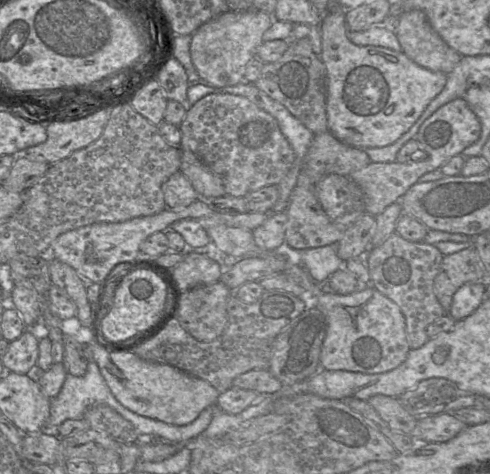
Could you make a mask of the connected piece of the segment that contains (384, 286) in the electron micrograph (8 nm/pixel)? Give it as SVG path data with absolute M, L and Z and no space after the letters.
M394 232L381 245L369 248L364 257L370 285L396 303L403 313L410 349L422 347L430 339L427 326L447 313L434 292L434 280L444 255L434 244L411 242Z

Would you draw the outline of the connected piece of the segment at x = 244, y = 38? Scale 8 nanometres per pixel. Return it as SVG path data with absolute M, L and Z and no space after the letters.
M263 11L227 12L201 25L192 35L190 56L201 80L215 88L234 86L244 79L246 66L255 56L257 48L263 43L263 34L273 23L274 17Z

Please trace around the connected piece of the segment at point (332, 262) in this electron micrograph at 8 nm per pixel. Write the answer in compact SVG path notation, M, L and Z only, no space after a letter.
M337 243L294 251L294 258L318 284L326 282L345 263L337 255Z

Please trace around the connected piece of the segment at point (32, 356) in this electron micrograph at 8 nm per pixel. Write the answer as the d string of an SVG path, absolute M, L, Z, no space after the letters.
M26 329L19 338L9 343L1 357L5 371L26 374L37 363L38 346L39 340Z

